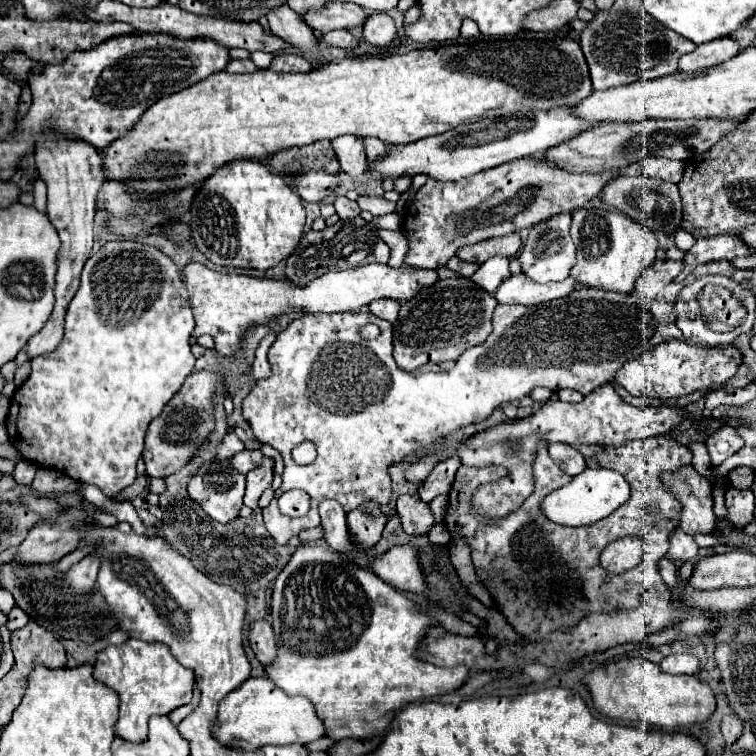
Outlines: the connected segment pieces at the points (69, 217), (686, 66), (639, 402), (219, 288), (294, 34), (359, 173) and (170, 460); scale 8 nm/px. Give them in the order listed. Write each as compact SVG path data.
M43 128L37 146L35 146L35 166L39 172L39 178L47 184L47 216L51 224L57 228L57 234L61 238L61 250L57 254L57 284L55 284L55 306L41 328L35 336L29 338L27 342L27 352L31 358L41 356L45 352L51 352L57 348L57 344L63 340L63 322L65 322L65 312L69 302L73 300L77 288L79 288L79 276L83 270L83 264L91 256L93 248L93 216L95 216L95 202L97 202L97 192L105 182L103 174L103 158L97 148L91 144L85 144L85 140L65 140L61 136L53 136L51 128Z
M733 38L711 40L709 44L699 44L691 54L681 56L679 70L681 72L701 72L701 70L713 68L713 66L733 58L737 52L739 52L739 46Z
M615 384L615 390L617 390L617 394L619 394L619 396L621 396L625 402L629 402L629 404L633 406L646 407L649 405L658 406L661 404L661 401L653 400L650 398L629 396L629 394L627 394L627 392L625 392L625 390L619 386L619 384Z
M187 264L181 270L181 280L189 292L189 304L193 308L195 330L193 336L211 334L215 340L215 350L221 356L231 356L241 350L243 332L255 324L263 324L263 320L277 318L287 312L345 312L359 310L361 306L369 306L373 300L391 298L397 302L411 300L421 288L437 282L437 272L419 270L419 268L391 268L387 264L365 264L353 270L327 272L321 278L313 280L305 288L293 288L287 280L263 280L251 276L237 276L209 270L203 264Z
M281 4L279 8L273 8L267 14L269 20L269 28L273 34L277 34L279 38L287 40L291 46L299 48L305 58L311 62L311 66L321 66L323 62L317 58L317 40L313 36L313 30L303 24L301 16L297 12L293 12L287 4Z
M351 134L339 136L339 138L331 140L331 146L335 150L335 158L341 164L341 170L355 180L363 180L365 178L365 164L367 164L363 138L351 136Z
M197 370L193 372L181 390L171 398L171 402L163 408L161 416L157 416L147 430L145 436L145 450L143 460L147 474L151 478L165 478L171 472L179 470L189 462L195 448L207 440L207 436L213 432L213 396L215 390L221 388L217 382L217 374L209 370Z

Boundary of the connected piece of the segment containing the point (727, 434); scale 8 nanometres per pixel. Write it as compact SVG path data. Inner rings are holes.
M723 424L723 428L709 438L707 446L709 446L711 460L713 462L723 462L725 458L735 454L743 446L743 438L735 432L735 428Z

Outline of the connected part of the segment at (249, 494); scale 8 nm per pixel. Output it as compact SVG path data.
M265 458L265 464L261 468L255 468L253 472L247 474L247 488L245 488L245 498L243 504L247 504L249 508L257 508L257 502L261 498L261 494L271 486L273 480L273 460Z

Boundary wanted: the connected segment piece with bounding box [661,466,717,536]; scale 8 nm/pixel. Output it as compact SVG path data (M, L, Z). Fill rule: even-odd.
M693 466L681 468L675 474L661 474L661 480L673 488L683 504L681 530L685 534L713 534L717 530L717 516L713 512L711 482L699 476Z

